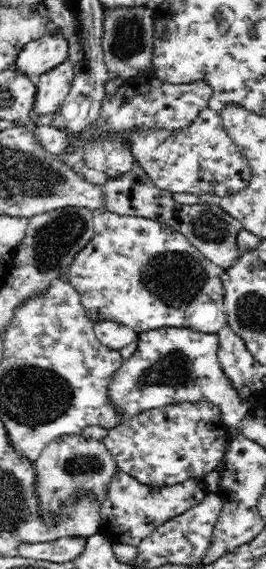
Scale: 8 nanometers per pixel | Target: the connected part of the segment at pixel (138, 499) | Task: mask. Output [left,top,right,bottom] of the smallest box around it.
[99,468,210,547]

